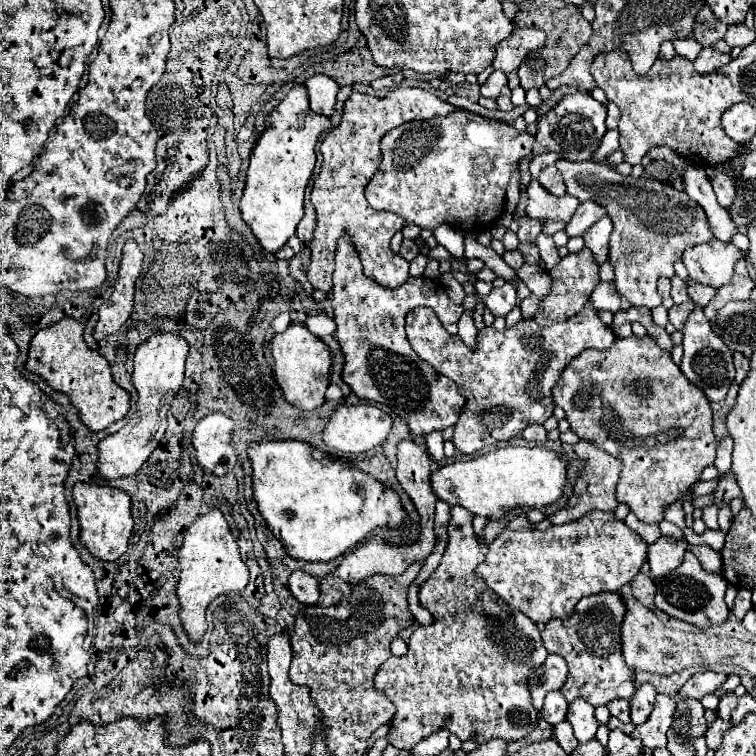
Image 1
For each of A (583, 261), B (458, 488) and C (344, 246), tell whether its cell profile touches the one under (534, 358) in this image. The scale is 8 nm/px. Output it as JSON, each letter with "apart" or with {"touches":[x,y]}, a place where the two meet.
{"A":{"touches":[559,322]},"B":{"touches":[474,454]},"C":{"touches":[426,360]}}

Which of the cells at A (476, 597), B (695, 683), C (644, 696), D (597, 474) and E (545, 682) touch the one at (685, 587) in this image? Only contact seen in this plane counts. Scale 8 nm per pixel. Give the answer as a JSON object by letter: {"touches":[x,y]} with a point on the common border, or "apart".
{"A":"apart","B":"apart","C":"apart","D":"apart","E":"apart"}

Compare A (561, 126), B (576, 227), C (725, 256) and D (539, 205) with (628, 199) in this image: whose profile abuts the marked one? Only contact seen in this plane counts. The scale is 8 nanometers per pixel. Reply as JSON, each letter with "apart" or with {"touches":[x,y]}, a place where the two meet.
{"A":{"touches":[574,161]},"B":{"touches":[598,203]},"C":{"touches":[695,245]},"D":{"touches":[574,197]}}

